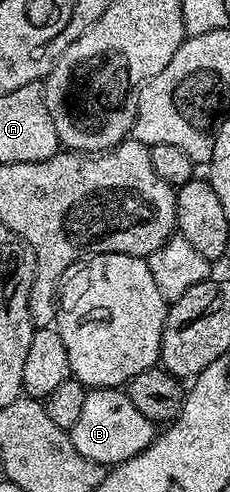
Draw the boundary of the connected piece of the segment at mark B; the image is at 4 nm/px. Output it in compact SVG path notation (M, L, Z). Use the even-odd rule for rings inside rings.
M94 388L87 391L80 417L71 431L75 449L91 462L112 466L135 458L155 439L155 424L135 408L121 388Z

